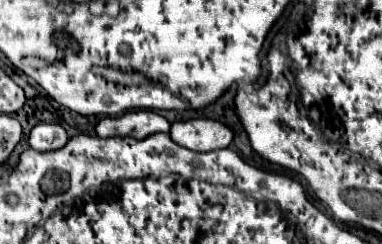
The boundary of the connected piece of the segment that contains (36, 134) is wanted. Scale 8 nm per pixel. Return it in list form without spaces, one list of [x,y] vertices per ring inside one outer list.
[[[39,123],[31,129],[29,145],[37,151],[55,151],[69,141],[65,129],[57,123]]]

